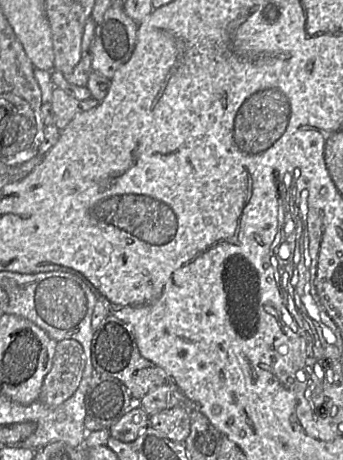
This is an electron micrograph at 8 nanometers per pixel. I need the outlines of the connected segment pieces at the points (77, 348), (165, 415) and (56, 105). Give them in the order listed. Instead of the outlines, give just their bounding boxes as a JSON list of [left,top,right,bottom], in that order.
[[39,339,85,406],[149,406,190,443],[51,86,100,130]]

